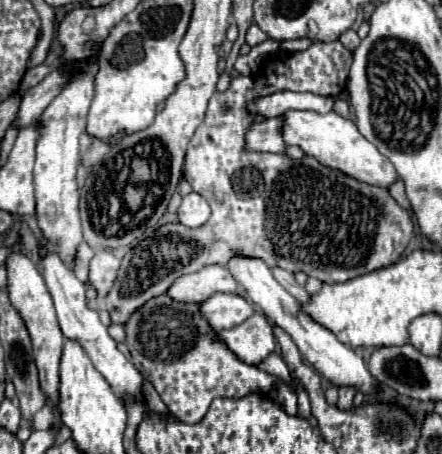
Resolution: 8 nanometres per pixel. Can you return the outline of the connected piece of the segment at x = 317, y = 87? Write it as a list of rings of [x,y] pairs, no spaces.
[[[339,41],[313,43],[309,49],[291,53],[289,57],[267,59],[263,63],[263,71],[251,77],[239,75],[231,79],[231,85],[225,93],[217,91],[209,99],[207,115],[203,123],[197,127],[185,155],[185,179],[197,193],[201,193],[209,201],[213,215],[199,229],[171,229],[169,225],[163,225],[157,229],[153,239],[141,241],[131,251],[131,259],[127,261],[129,265],[125,265],[125,269],[121,265],[117,281],[105,299],[113,323],[123,325],[133,315],[133,311],[143,307],[149,299],[163,295],[177,277],[185,273],[195,273],[213,263],[227,265],[229,255],[233,255],[233,251],[241,251],[241,255],[257,255],[269,267],[279,265],[281,269],[287,269],[291,273],[303,271],[327,283],[349,281],[399,261],[413,235],[413,223],[409,213],[397,205],[397,201],[389,195],[387,189],[351,179],[345,173],[321,165],[313,157],[303,157],[301,161],[293,161],[287,155],[243,151],[247,127],[253,121],[263,121],[263,117],[253,117],[247,113],[247,103],[251,99],[283,89],[337,97],[347,87],[351,61],[353,61],[353,53],[345,49]]]

